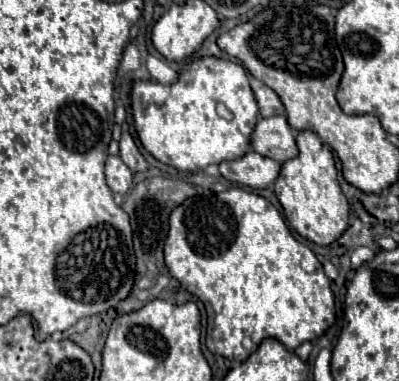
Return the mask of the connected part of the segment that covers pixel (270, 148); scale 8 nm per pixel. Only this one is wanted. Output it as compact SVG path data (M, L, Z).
M286 116L260 118L252 134L252 148L254 152L278 162L296 158L296 138Z

